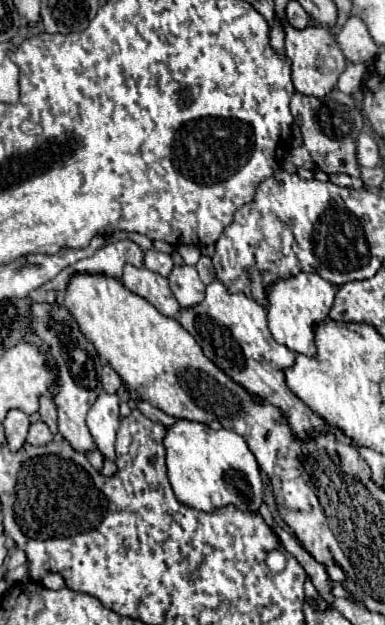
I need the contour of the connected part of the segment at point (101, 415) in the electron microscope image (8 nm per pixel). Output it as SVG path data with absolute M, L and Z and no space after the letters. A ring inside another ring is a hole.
M102 392L98 400L92 404L88 412L88 428L94 436L98 450L104 458L114 460L114 442L116 430L120 426L120 412L118 412L118 396Z

